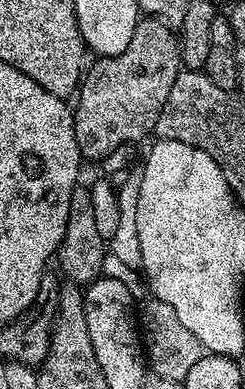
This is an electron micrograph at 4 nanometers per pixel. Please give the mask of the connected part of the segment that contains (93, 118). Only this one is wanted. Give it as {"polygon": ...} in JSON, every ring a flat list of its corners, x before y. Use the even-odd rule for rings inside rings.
{"polygon":[[143,18,139,20,133,32,133,38,129,41,129,46,126,46,121,54,117,54,116,56,104,56,95,61,97,61,96,64,93,65,92,68,90,65,83,73,83,79,77,89,77,99,74,101,76,104,73,104,73,115,75,118,75,133,77,134,77,146,79,147,80,157,82,157,84,161,95,160,95,162,102,162,110,152,115,152,118,148,124,146,134,145,134,140,143,140,147,135,150,137,152,133,154,133,157,118,169,98,169,90,173,90,173,82,179,77,181,71,179,38,173,31,172,25,164,24,163,21,158,18]]}

